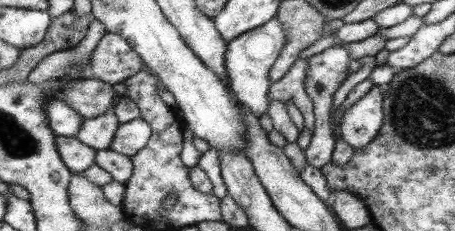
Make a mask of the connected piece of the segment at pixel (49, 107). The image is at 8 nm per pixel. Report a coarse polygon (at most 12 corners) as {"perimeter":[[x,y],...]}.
{"perimeter":[[60,97],[44,104],[46,125],[74,137],[83,120]]}

